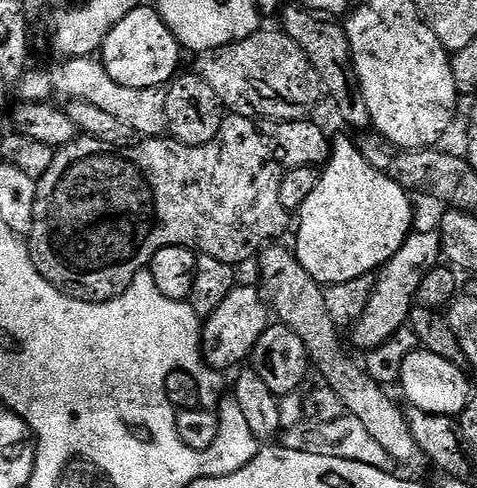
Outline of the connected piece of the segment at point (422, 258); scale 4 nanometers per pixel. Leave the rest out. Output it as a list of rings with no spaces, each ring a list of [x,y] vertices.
[[[412,231],[401,244],[401,249],[378,270],[375,278],[375,289],[368,299],[364,313],[353,325],[355,345],[362,351],[370,351],[382,347],[399,329],[408,324],[411,308],[416,304],[421,279],[430,269],[440,264],[443,242],[438,232],[418,233]]]

